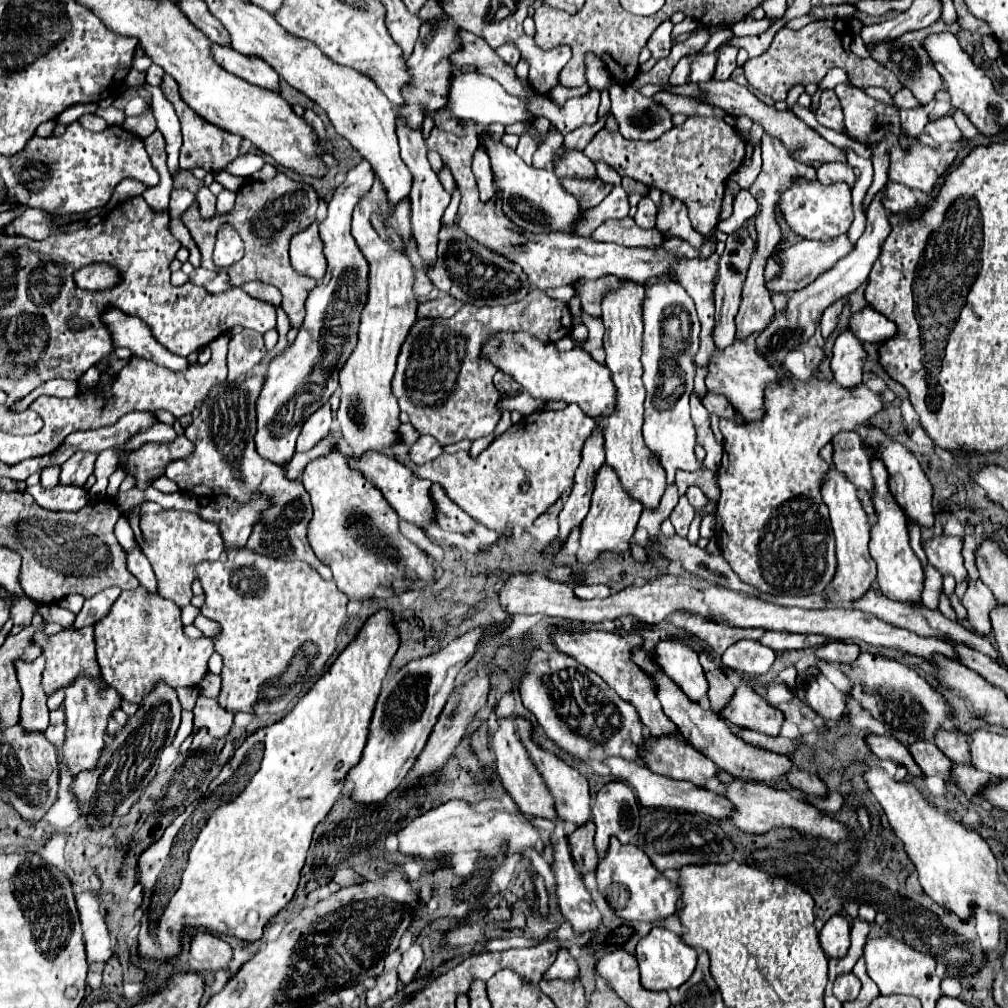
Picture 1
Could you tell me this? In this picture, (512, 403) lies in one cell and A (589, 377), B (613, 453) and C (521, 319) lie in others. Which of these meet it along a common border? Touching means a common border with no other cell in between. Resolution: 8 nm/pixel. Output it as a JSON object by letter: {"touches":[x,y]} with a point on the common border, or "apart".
{"A":{"touches":[533,397]},"B":"apart","C":{"touches":[496,405]}}

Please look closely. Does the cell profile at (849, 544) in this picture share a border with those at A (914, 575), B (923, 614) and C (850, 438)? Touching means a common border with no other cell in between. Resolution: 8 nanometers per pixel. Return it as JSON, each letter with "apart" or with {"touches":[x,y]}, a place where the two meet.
{"A":{"touches":[870,554]},"B":{"touches":[862,594]},"C":{"touches":[840,470]}}

